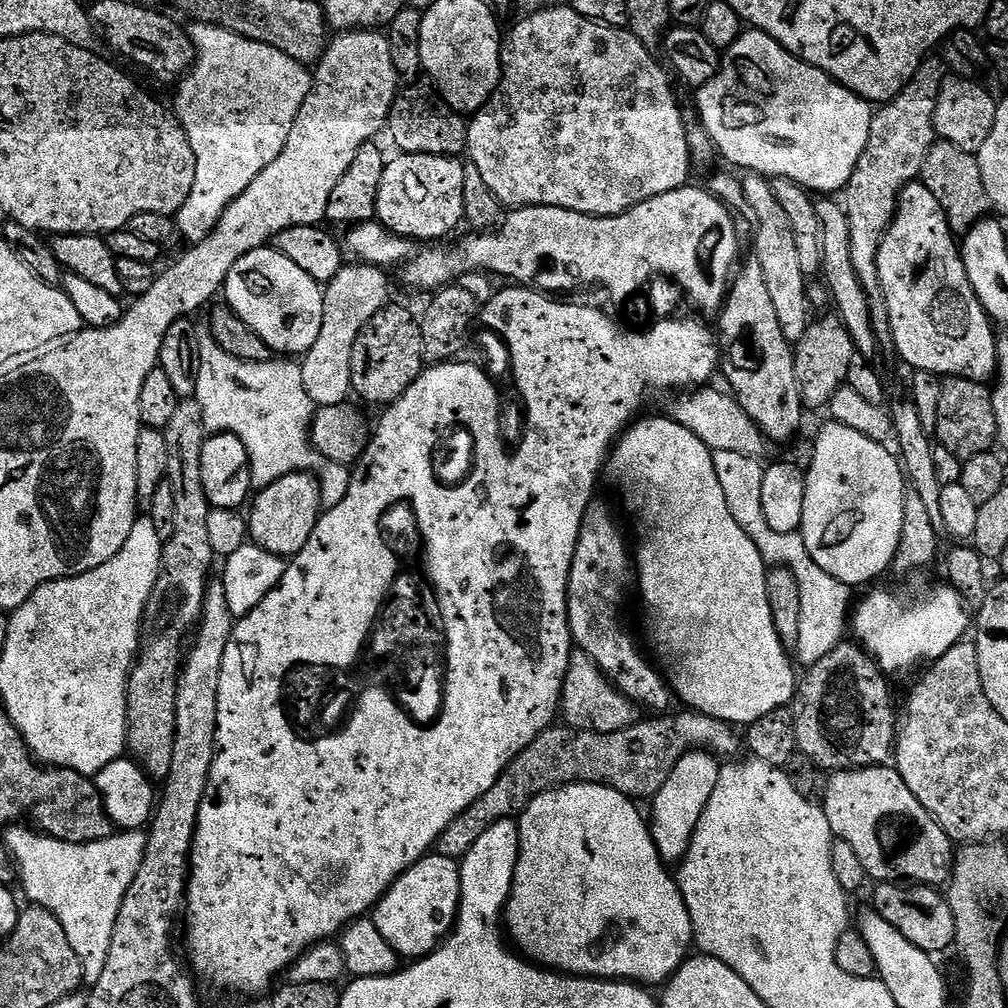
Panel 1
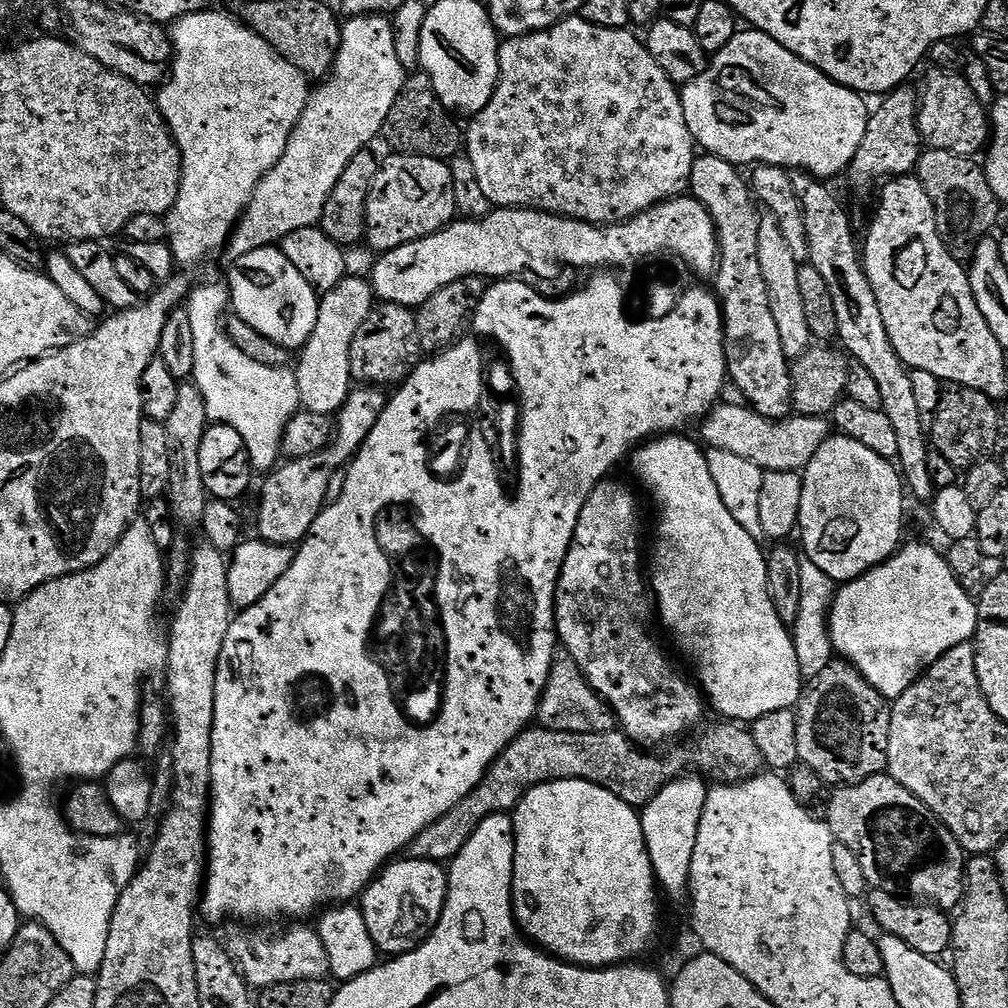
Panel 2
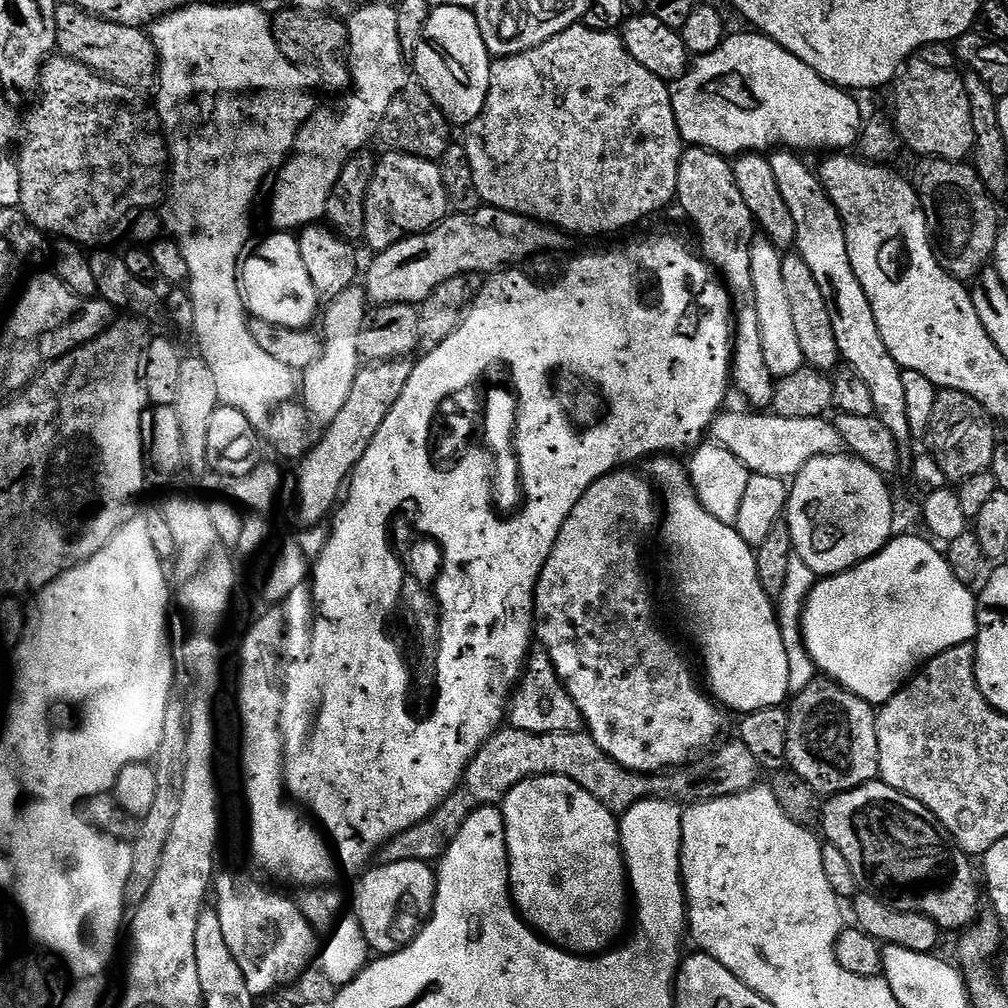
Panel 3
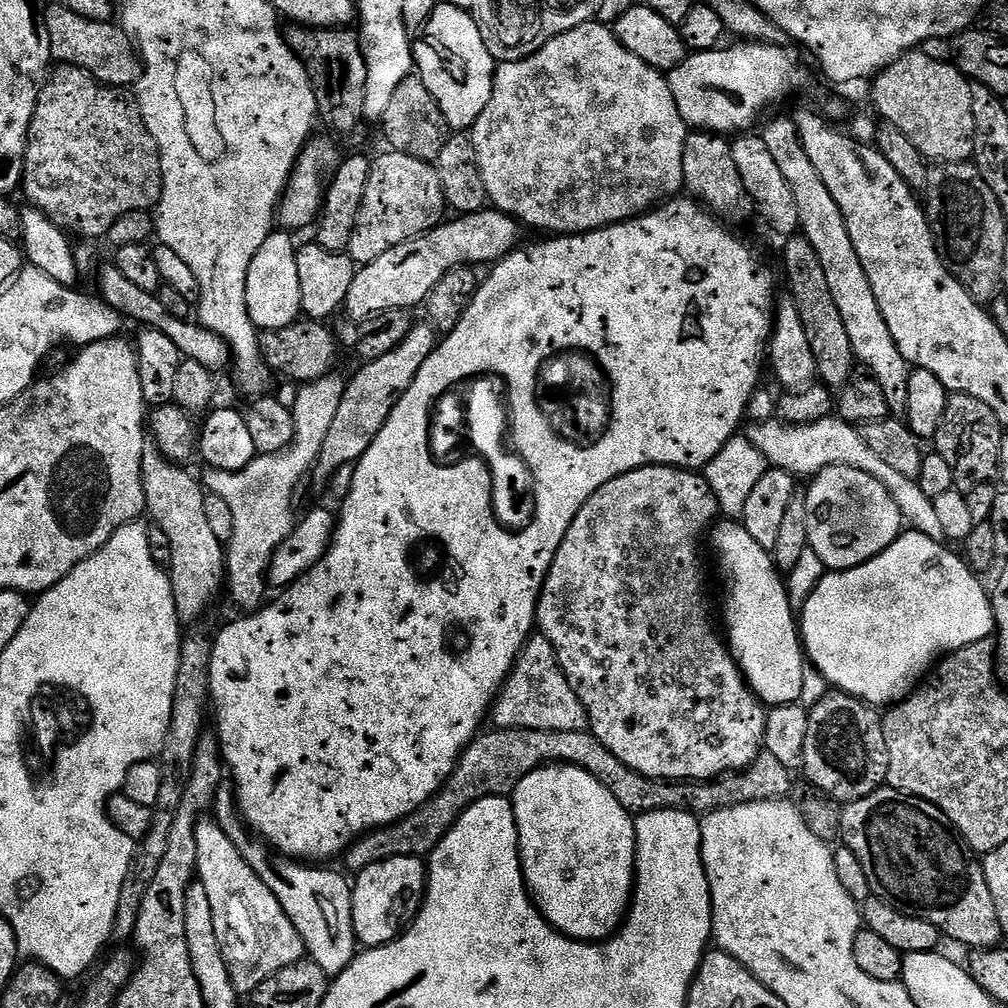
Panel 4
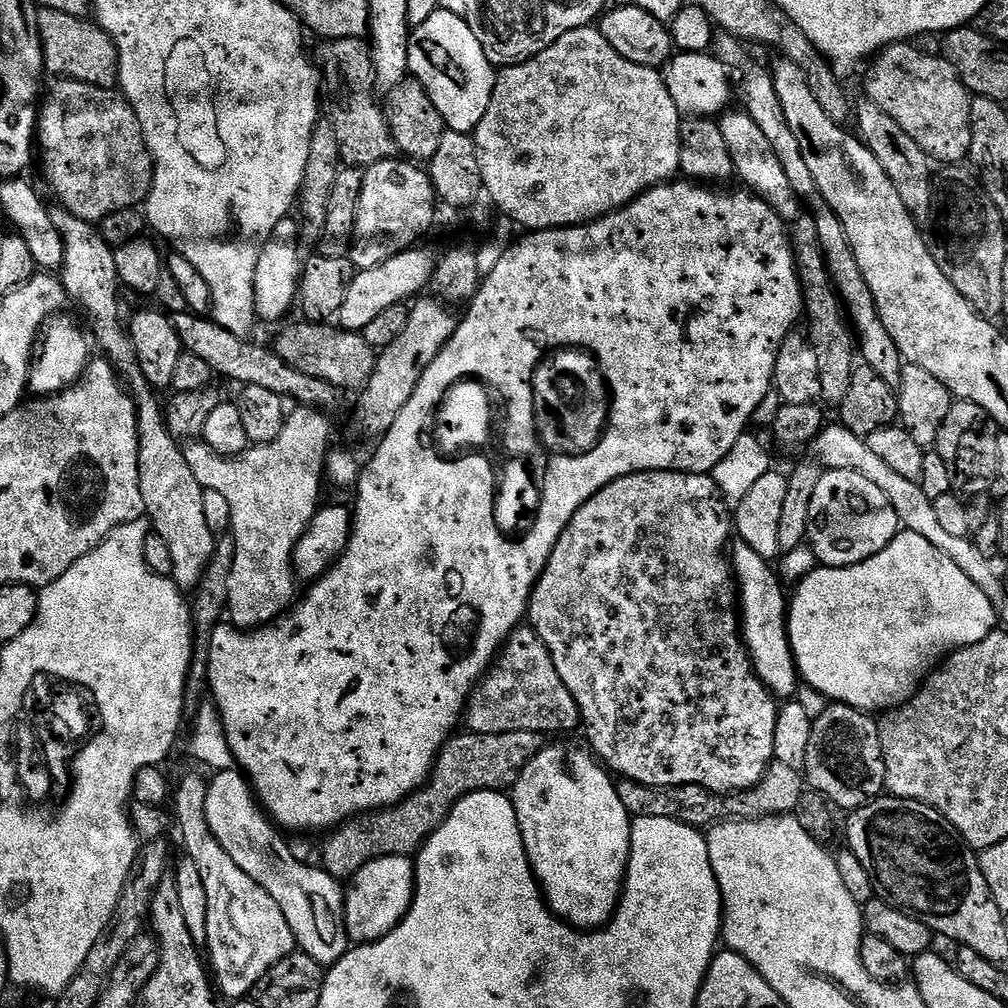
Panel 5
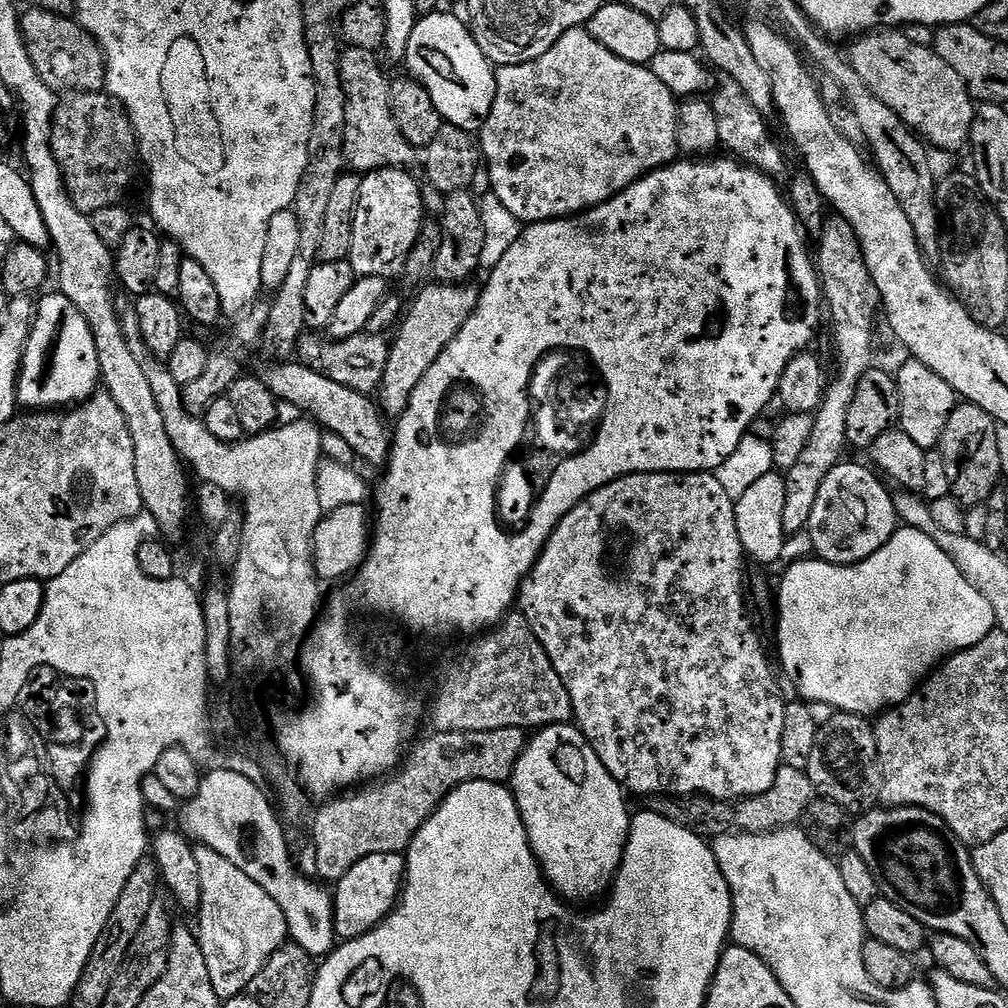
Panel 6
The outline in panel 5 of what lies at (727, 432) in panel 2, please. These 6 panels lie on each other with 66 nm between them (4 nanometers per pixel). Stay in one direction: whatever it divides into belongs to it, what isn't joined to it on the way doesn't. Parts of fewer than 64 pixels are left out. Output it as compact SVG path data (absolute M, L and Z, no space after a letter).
M839 422L831 424L821 428L816 433L815 440L810 444L811 450L816 451L815 459L825 469L854 470L858 474L862 474L862 478L870 478L870 482L874 482L874 486L878 486L878 490L882 490L882 494L886 494L890 506L894 506L894 514L898 514L903 531L922 534L922 538L926 538L926 542L930 542L934 546L938 546L938 550L942 550L942 554L946 554L946 558L950 558L950 562L954 562L954 566L958 566L958 570L962 570L962 574L966 574L966 578L970 578L970 582L974 582L994 602L999 601L1000 584L996 581L995 574L992 573L993 561L984 556L968 536L954 538L952 535L946 534L946 530L942 530L942 526L938 526L933 501L926 498L919 483L910 478L902 478L902 474L894 474L894 469L886 466L886 462L882 462L882 458L878 458L878 454L874 454L874 450L870 450L865 437L854 434Z

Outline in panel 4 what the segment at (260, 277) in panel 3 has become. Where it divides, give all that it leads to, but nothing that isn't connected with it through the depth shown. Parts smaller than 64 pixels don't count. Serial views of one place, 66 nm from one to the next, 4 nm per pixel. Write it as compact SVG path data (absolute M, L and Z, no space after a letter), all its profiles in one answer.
M276 230L262 242L246 278L246 306L257 329L285 328L301 319L300 283L298 282L297 245L287 231Z

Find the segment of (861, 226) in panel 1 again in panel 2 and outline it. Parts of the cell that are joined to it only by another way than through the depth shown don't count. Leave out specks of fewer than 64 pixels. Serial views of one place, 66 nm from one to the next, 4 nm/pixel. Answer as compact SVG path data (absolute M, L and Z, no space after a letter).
M901 86L887 93L881 99L884 101L871 109L862 144L846 171L846 178L858 191L864 192L871 184L879 185L895 177L915 173L922 151L920 127L916 121L920 113L920 98L921 93L917 89L915 92L912 86Z

